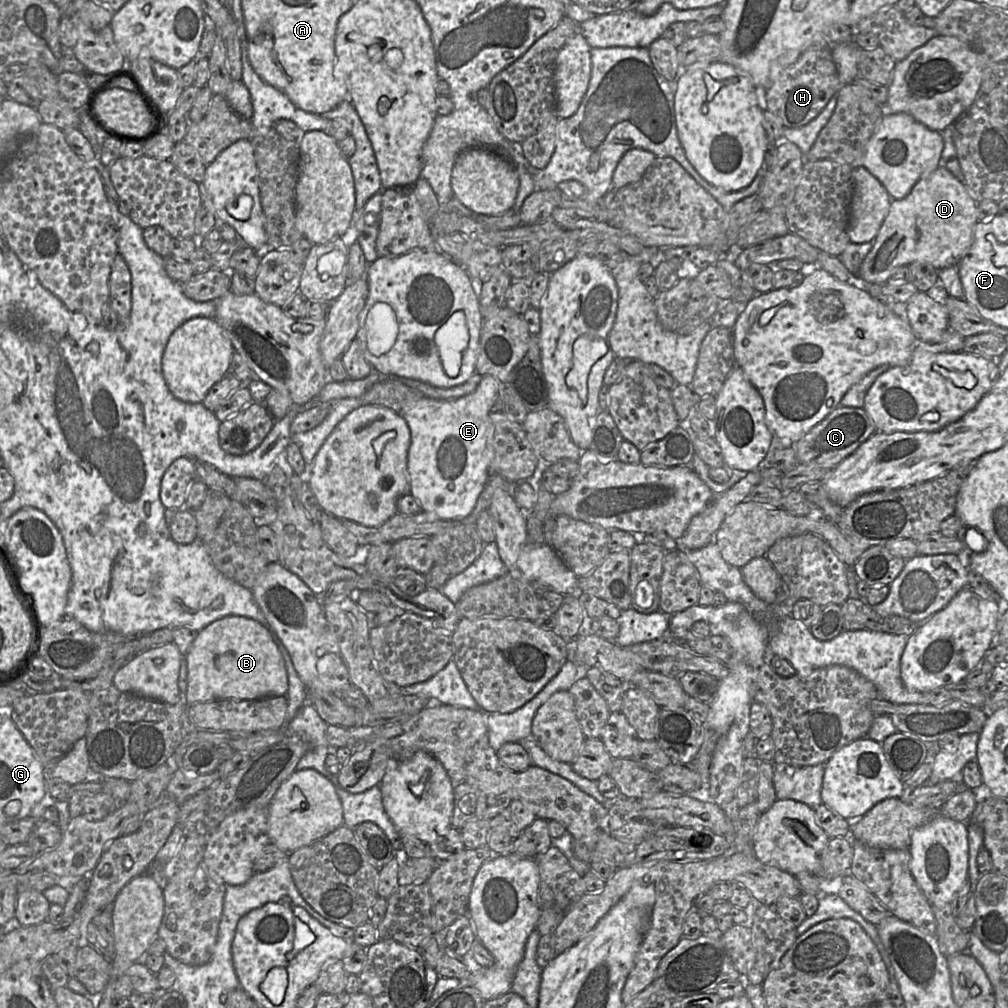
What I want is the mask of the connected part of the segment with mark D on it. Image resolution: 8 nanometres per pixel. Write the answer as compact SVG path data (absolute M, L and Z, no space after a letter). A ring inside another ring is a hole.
M945 167L921 178L908 196L892 200L889 213L864 259L858 278L873 284L885 284L901 266L914 262L928 263L937 270L958 265L973 244L979 221L977 202L956 177Z

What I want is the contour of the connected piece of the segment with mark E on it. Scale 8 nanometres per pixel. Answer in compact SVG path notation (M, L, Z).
M484 375L474 392L454 400L422 397L412 407L406 407L400 414L406 421L411 436L407 455L407 472L410 481L410 495L421 506L421 511L435 515L442 520L462 520L475 507L477 499L491 475L493 460L494 426L490 420L490 408L501 391L502 384L491 375Z

